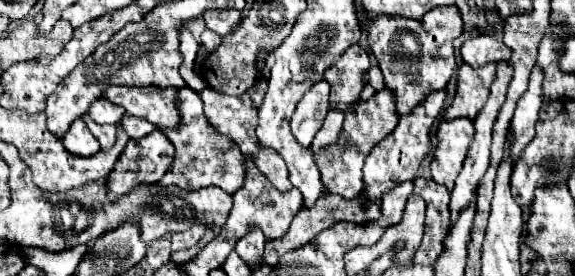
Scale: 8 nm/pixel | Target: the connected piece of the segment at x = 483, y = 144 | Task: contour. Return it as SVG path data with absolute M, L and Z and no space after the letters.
M501 61L501 63L499 63L499 69L497 69L497 79L495 79L493 85L491 85L489 101L485 103L485 107L481 109L481 113L477 113L477 117L473 119L473 123L475 123L475 139L473 139L473 143L471 143L471 147L469 147L465 165L463 165L463 169L461 169L457 181L455 181L453 191L451 191L451 205L449 205L449 207L451 207L451 225L457 221L459 213L461 213L465 207L469 207L469 203L475 199L479 181L481 181L481 177L485 175L485 169L489 167L489 161L491 161L491 155L489 155L491 129L493 129L493 121L495 121L495 117L497 117L497 113L499 113L499 109L501 109L501 105L503 105L503 101L505 101L507 85L509 85L509 65L507 65L505 61Z

